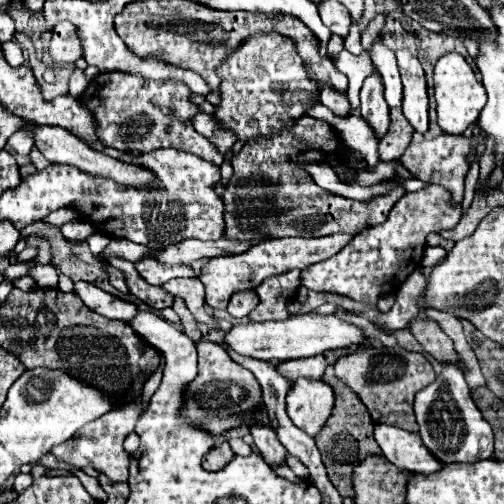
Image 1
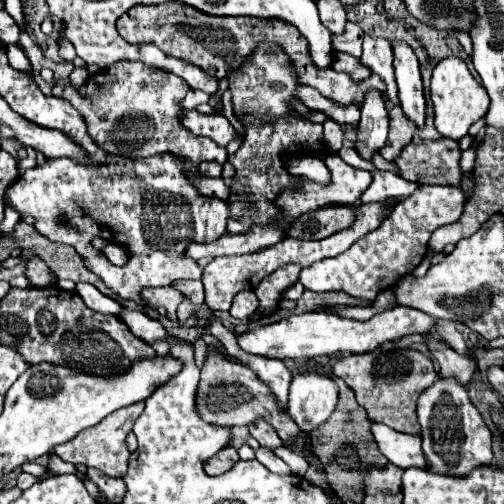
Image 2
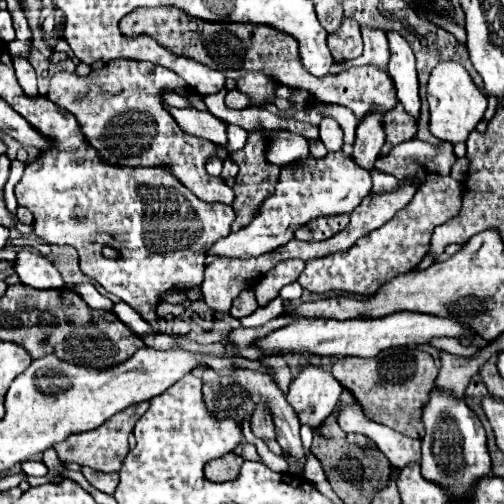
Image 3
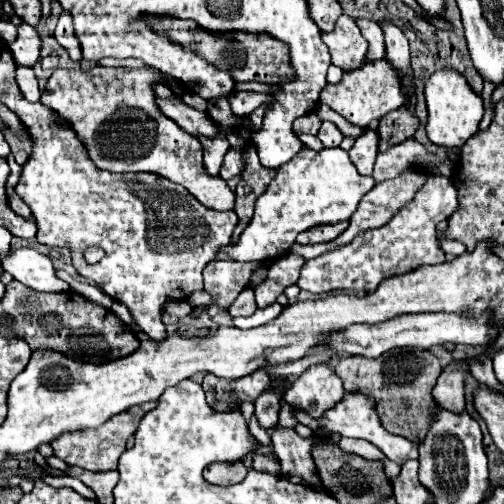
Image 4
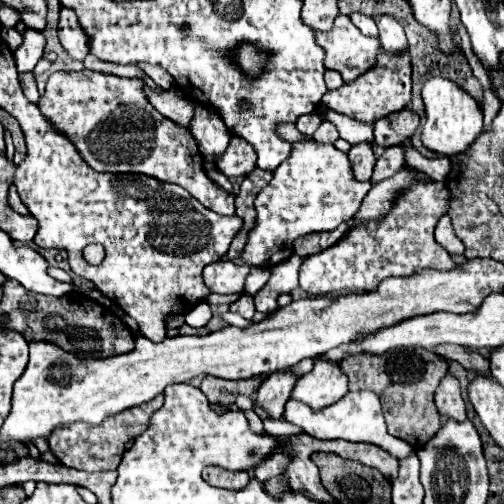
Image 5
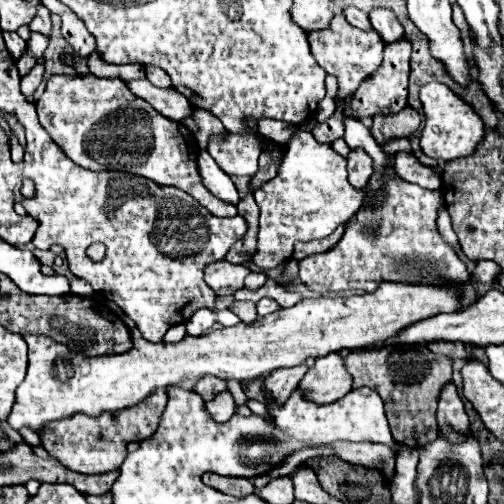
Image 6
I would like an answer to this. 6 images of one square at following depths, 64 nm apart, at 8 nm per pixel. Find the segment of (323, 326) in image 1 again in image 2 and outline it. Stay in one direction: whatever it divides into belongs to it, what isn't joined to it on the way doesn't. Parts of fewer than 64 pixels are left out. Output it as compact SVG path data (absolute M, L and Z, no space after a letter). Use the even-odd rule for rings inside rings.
M394 306L388 312L372 316L368 322L348 320L340 318L336 314L328 312L306 312L288 316L274 324L254 324L252 328L238 332L236 342L238 346L248 354L258 354L264 358L278 358L282 362L286 360L298 360L298 358L316 358L316 356L338 356L342 352L362 354L372 352L384 342L398 340L408 334L426 334L434 330L434 318L408 306Z

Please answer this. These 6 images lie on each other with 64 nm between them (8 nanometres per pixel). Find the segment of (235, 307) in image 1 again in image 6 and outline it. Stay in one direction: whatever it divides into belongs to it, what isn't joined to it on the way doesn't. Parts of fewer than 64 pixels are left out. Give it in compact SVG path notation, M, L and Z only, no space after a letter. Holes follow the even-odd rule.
M230 302L228 308L246 324L256 320L256 304L254 302Z

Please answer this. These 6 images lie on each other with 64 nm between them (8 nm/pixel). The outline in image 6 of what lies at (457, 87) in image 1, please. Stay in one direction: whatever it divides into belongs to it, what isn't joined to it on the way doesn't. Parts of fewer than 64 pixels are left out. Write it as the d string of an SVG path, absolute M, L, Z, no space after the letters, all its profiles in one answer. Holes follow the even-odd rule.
M442 82L424 84L420 90L420 102L424 108L424 116L426 116L424 130L420 136L420 146L428 156L432 156L440 162L448 162L448 160L462 158L462 156L468 156L474 152L476 144L484 136L484 122L468 102L464 102L460 96L456 96Z

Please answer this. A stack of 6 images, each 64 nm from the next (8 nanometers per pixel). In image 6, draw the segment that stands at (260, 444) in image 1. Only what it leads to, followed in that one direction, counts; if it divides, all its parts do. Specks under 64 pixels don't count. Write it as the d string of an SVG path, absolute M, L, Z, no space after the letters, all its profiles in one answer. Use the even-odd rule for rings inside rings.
M300 364L296 368L280 368L276 372L272 372L266 380L262 390L272 394L272 400L280 406L288 400L288 396L298 388L298 382L302 380L302 376L306 374L306 364Z

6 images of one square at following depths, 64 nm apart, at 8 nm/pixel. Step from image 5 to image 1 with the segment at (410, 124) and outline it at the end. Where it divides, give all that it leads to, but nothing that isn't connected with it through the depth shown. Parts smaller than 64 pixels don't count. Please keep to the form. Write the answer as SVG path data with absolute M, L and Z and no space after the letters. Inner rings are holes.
M392 108L390 110L390 128L386 132L384 138L380 138L378 142L378 152L380 152L380 160L388 162L388 160L396 160L404 154L406 146L410 144L412 138L412 126L408 124L408 120L402 114L402 108Z

